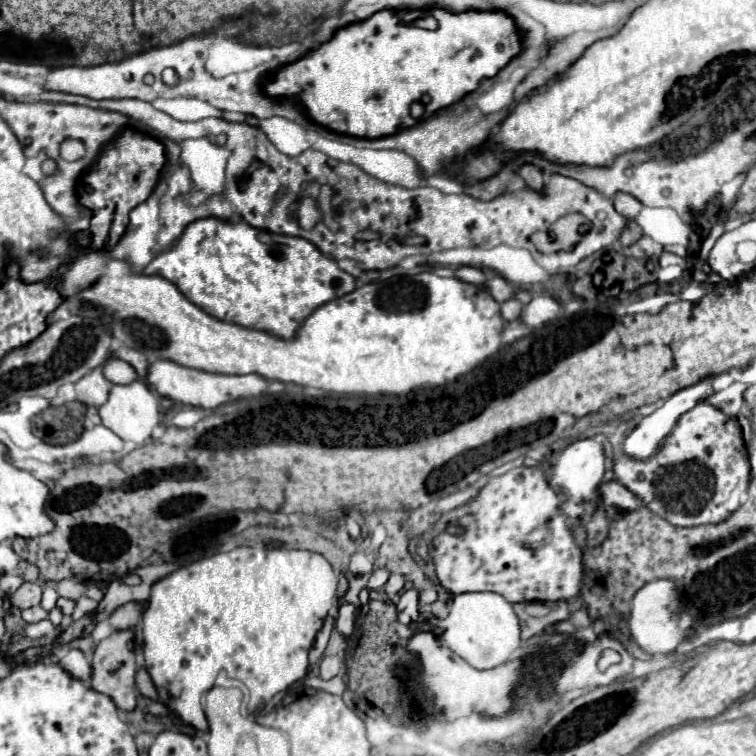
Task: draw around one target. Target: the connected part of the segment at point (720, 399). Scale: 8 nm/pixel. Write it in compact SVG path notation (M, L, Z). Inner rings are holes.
M734 384L726 390L720 390L714 394L714 406L720 408L724 414L728 416L736 416L742 410L742 394L744 394L746 386L744 384Z

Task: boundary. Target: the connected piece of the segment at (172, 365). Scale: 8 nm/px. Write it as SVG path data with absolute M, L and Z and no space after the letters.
M154 360L148 366L146 384L158 398L170 398L180 404L200 406L200 408L218 408L220 404L234 402L238 398L252 398L260 396L262 390L268 386L268 380L258 374L246 374L246 376L226 376L226 374L212 374L196 368L180 366L172 360Z

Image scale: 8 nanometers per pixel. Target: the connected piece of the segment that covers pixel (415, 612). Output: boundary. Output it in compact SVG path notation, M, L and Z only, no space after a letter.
M410 588L400 596L396 608L398 608L398 620L402 624L412 624L418 620L418 616L420 616L418 598L420 598L420 590L416 590L416 588Z

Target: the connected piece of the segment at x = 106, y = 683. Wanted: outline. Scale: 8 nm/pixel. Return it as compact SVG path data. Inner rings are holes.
M126 628L126 630L116 630L114 634L110 634L108 638L104 638L96 650L94 650L94 658L92 658L92 688L96 692L108 694L114 704L122 710L134 710L136 706L136 660L134 656L134 630Z

